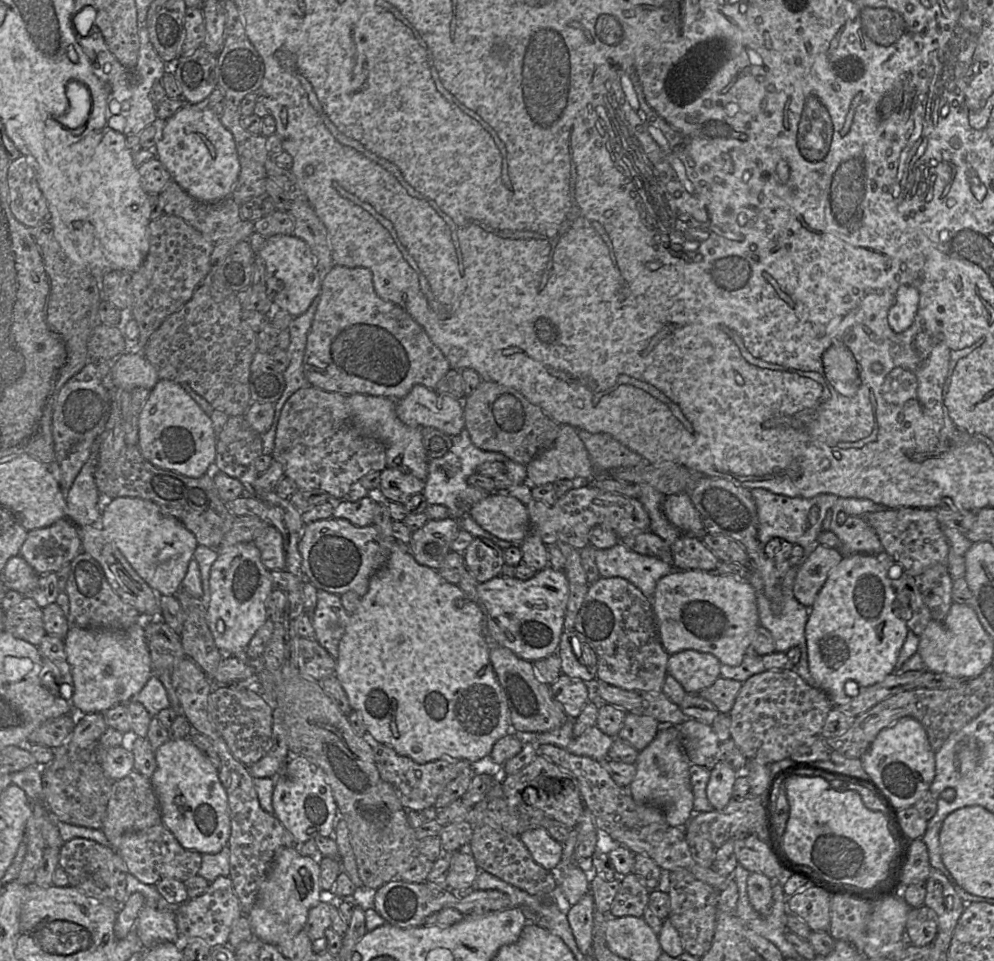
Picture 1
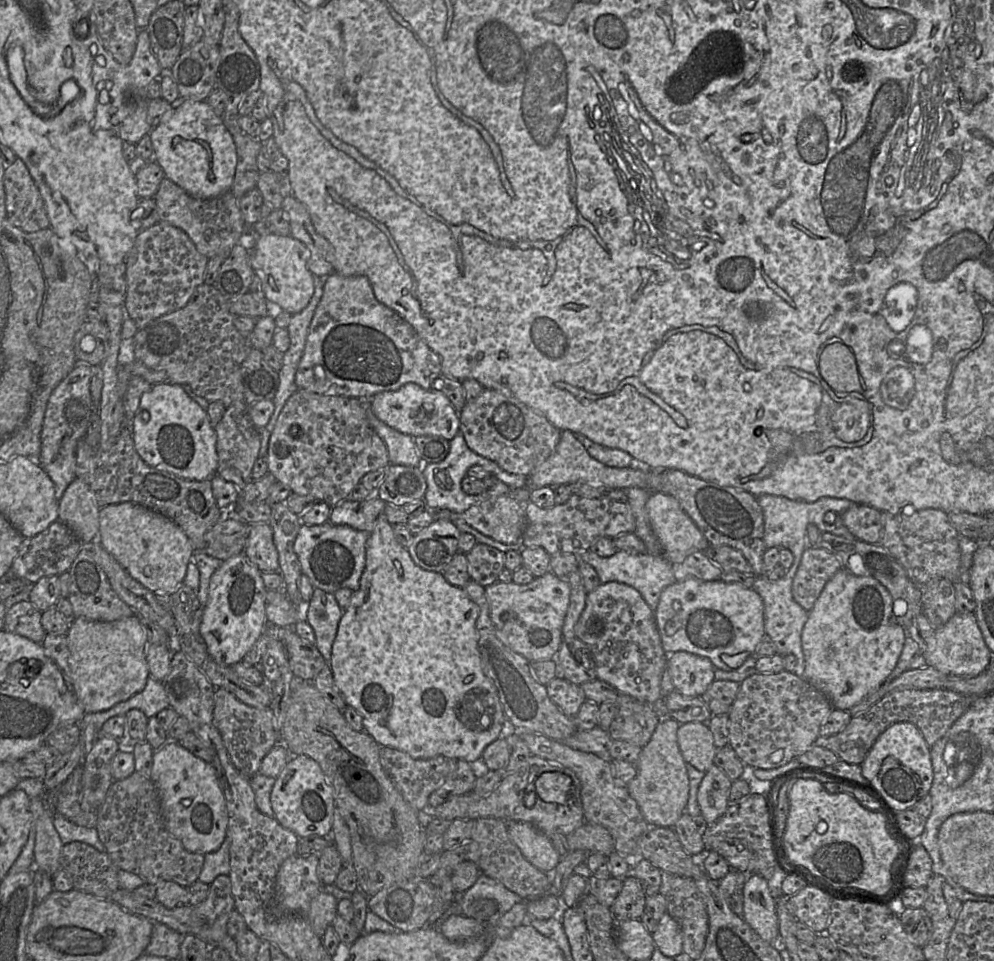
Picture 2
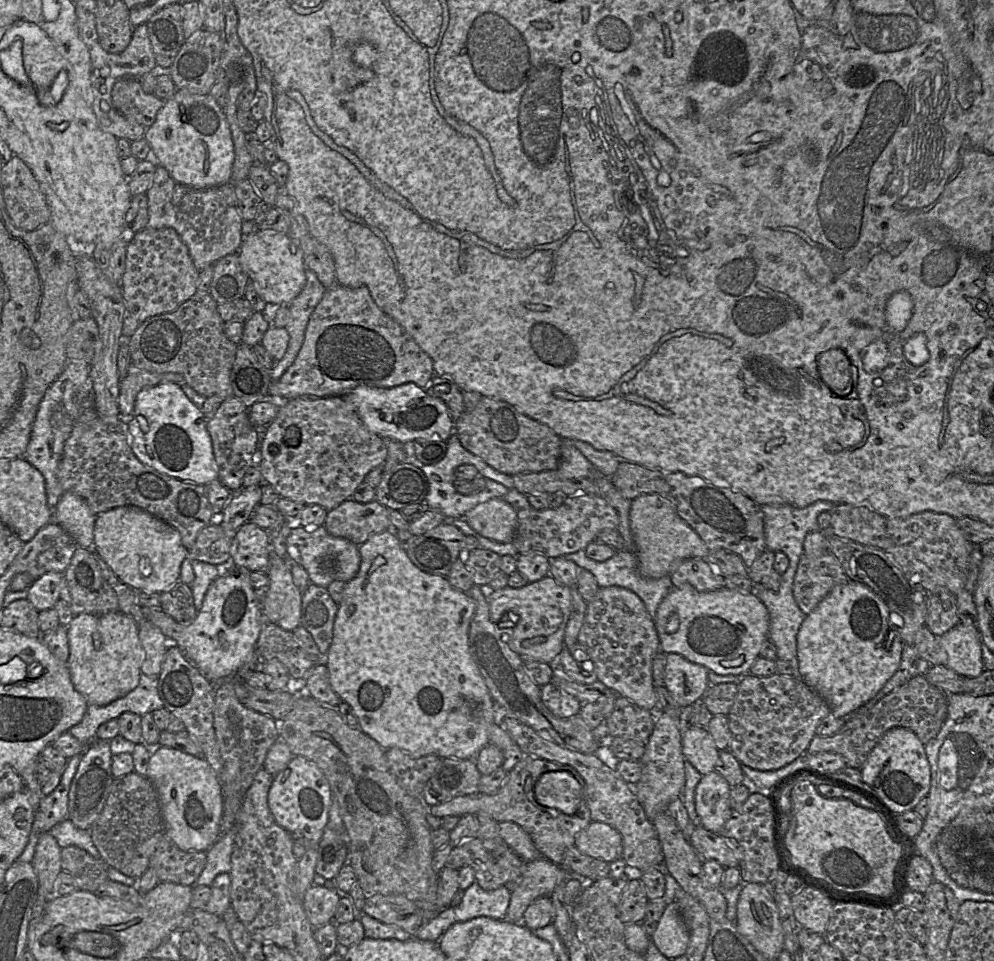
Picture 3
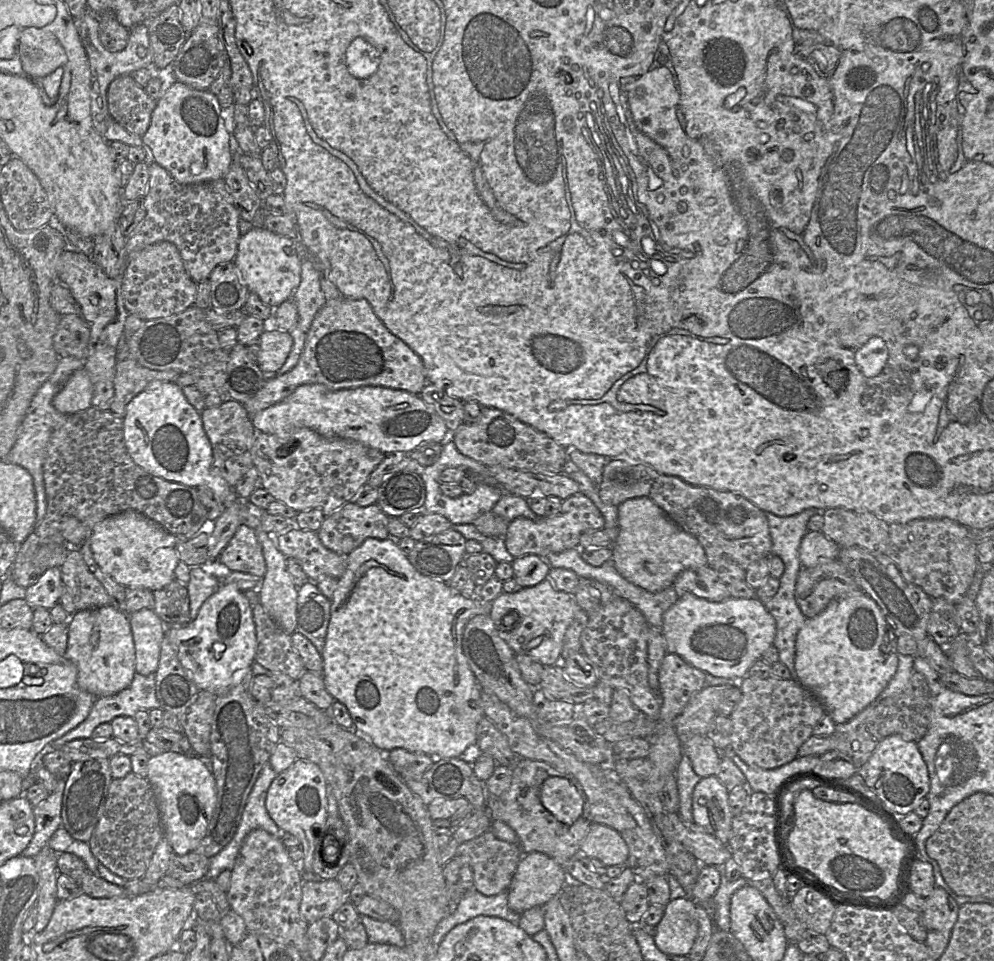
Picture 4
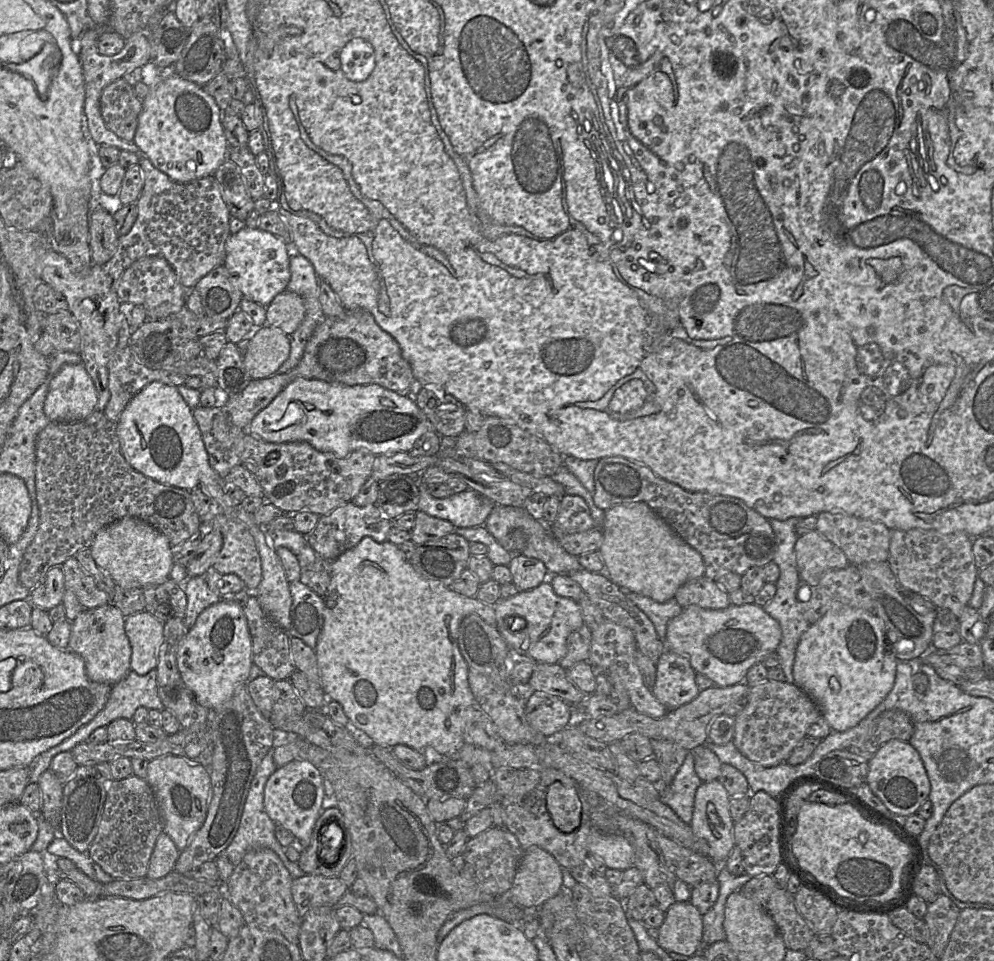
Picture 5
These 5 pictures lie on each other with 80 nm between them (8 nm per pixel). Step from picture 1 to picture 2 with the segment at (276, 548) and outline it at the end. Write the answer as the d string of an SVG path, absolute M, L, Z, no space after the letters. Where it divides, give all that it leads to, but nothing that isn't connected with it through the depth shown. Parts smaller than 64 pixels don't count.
M269 524L250 525L243 554L261 572L278 572L278 552Z

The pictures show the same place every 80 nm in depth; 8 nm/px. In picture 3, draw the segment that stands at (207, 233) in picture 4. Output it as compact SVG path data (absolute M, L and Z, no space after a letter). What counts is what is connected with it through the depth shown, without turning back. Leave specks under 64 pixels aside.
M157 166L151 187L146 192L148 223L146 228L172 228L188 247L196 269L201 272L221 258L237 253L244 238L240 215L232 183L193 188L179 184L162 167Z

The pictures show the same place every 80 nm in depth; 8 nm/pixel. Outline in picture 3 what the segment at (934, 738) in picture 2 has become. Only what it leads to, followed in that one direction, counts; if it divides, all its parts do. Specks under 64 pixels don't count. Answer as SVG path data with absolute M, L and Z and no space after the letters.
M916 674L914 675L911 679L909 679L906 683L904 683L903 685L901 685L900 687L894 689L893 691L891 691L889 694L887 694L886 696L884 696L881 700L879 700L876 704L868 706L867 708L863 705L861 708L859 708L857 711L855 711L854 713L852 713L850 716L848 716L845 719L845 724L843 725L843 727L835 734L831 735L831 736L815 736L809 746L808 749L806 751L806 754L816 754L819 752L832 752L832 753L836 753L841 755L844 760L846 761L846 765L848 767L851 768L856 768L856 769L861 769L866 761L866 759L868 758L869 753L871 752L871 750L876 746L876 744L878 743L878 741L880 740L880 738L891 728L894 727L903 727L903 728L907 728L909 730L911 730L912 732L914 732L916 734L916 736L919 738L919 740L925 745L927 744L931 739L935 738L937 736L937 734L939 733L943 723L945 722L947 718L947 696L945 694L945 692L943 692L942 690L930 685L926 679L925 676L920 675L920 674Z

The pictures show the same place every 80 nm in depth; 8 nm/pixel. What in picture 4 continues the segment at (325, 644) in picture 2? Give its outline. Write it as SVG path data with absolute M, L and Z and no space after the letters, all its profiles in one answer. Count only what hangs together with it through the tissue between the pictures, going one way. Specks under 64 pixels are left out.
M312 581L298 588L295 632L308 638L321 654L331 615L331 601Z

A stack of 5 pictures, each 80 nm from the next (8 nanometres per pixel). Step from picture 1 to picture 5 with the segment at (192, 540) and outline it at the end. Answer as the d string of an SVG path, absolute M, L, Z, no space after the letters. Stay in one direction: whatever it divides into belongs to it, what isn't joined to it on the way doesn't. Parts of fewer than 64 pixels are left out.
M124 517L102 528L90 548L97 566L121 587L142 589L170 579L169 574L174 562L168 538L138 518Z

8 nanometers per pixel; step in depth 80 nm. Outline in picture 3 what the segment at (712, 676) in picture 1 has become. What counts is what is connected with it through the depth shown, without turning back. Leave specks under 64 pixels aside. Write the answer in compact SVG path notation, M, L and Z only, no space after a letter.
M666 654L664 686L679 707L700 700L710 686L709 669L693 663L680 654Z

